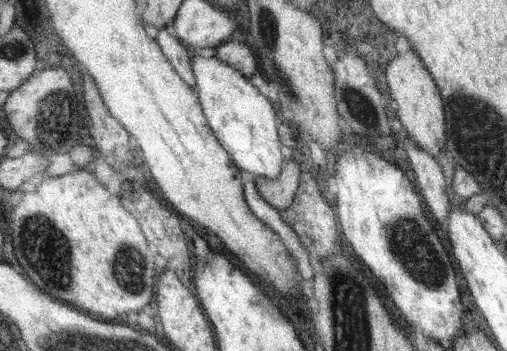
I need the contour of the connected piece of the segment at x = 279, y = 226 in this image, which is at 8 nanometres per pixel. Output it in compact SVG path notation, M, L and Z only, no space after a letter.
M246 181L246 183L244 183L244 189L246 189L248 205L252 207L252 211L254 211L262 221L266 221L274 231L280 233L284 245L286 245L286 247L292 251L292 255L294 255L294 263L298 265L300 275L304 277L304 283L308 285L308 283L314 279L314 271L312 271L312 265L310 265L308 247L300 241L300 237L298 237L298 233L294 231L294 227L290 227L290 223L284 221L282 211L276 209L272 203L268 203L268 201L264 199L264 195L260 193L256 181Z

